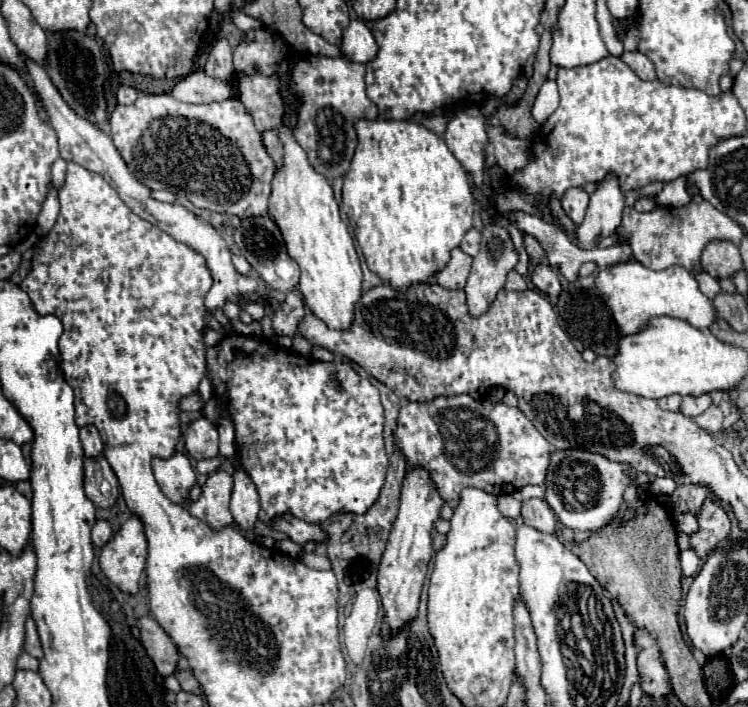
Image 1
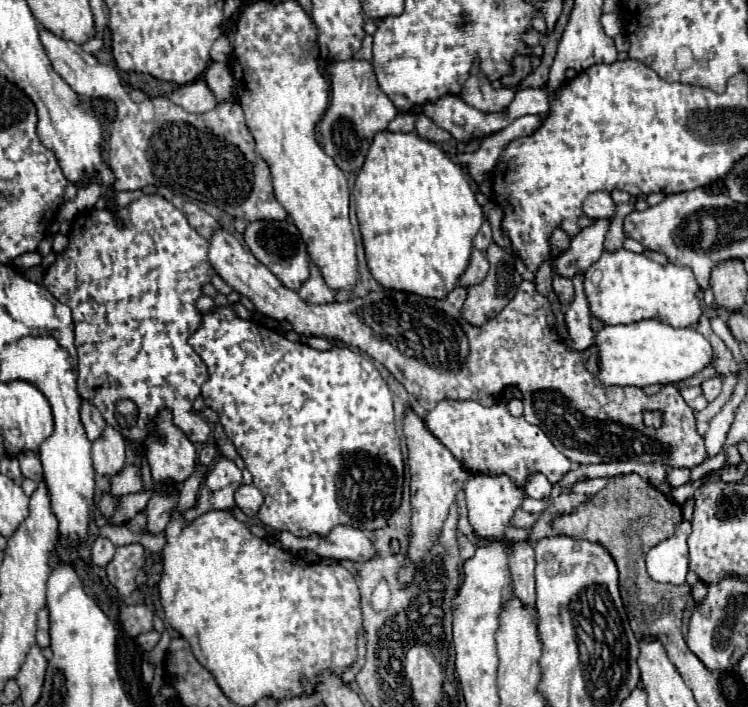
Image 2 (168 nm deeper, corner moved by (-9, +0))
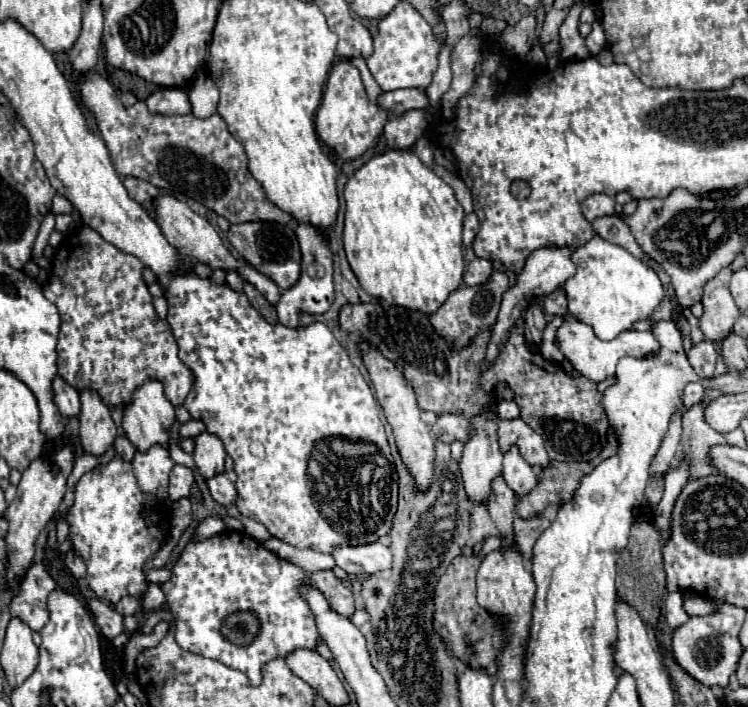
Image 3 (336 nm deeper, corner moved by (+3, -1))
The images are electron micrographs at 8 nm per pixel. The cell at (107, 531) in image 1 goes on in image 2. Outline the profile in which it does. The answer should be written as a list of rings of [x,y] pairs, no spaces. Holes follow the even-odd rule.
[[[96,538],[90,548],[90,556],[96,566],[106,566],[114,556],[114,544],[108,538]]]

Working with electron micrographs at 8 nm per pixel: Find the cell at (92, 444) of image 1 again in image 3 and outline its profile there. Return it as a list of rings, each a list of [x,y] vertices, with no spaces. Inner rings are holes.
[[[62,377],[54,379],[54,403],[66,417],[80,417],[80,393],[70,387]]]

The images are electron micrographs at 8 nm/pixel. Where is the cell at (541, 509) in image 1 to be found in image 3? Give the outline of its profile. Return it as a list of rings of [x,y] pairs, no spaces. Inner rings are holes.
[[[516,447],[504,453],[504,481],[516,495],[526,495],[536,487],[536,471],[522,459]]]

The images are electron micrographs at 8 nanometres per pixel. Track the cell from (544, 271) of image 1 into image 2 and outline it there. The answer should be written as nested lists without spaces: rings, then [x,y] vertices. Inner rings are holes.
[[[558,274],[554,276],[554,292],[558,296],[558,300],[562,304],[570,304],[572,298],[574,298],[574,286],[572,286],[572,280],[570,278],[560,278]]]

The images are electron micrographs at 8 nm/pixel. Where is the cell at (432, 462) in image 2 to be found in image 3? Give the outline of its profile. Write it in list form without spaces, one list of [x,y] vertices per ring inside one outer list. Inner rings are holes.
[[[362,343],[360,345],[362,355],[364,355],[364,363],[368,367],[370,379],[374,383],[376,389],[376,397],[384,409],[384,415],[394,431],[394,439],[400,451],[400,457],[410,473],[410,477],[414,479],[414,487],[418,491],[426,491],[432,485],[434,479],[434,457],[436,457],[436,449],[434,449],[434,435],[430,431],[430,427],[422,421],[420,417],[420,407],[416,403],[416,395],[412,385],[406,381],[406,377],[394,367],[392,361],[388,361],[386,357],[382,357],[380,351],[376,351],[374,347]]]

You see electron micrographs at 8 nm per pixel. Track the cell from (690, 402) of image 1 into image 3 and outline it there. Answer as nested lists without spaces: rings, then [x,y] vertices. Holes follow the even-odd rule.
[[[702,341],[698,345],[694,345],[688,353],[688,361],[692,365],[692,369],[696,371],[696,375],[708,379],[714,375],[714,365],[716,365],[716,351],[714,351],[714,343],[712,341]]]

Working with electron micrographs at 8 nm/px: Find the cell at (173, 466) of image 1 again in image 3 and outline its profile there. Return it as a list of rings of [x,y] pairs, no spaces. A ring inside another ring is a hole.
[[[146,381],[136,393],[132,403],[124,409],[124,433],[130,439],[130,443],[134,445],[136,451],[148,451],[148,447],[154,445],[162,445],[162,447],[170,447],[170,429],[176,421],[174,415],[174,407],[172,403],[164,397],[162,391],[162,383],[158,381]]]

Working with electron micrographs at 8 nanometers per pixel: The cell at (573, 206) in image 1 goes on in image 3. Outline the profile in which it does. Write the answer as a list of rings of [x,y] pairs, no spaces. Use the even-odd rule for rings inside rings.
[[[590,195],[582,203],[582,215],[588,221],[594,221],[604,215],[614,215],[614,199],[608,195]]]

